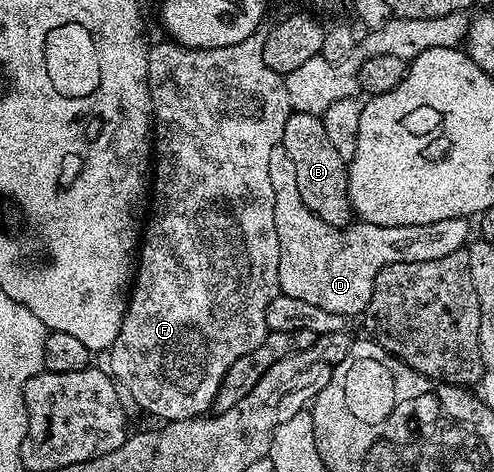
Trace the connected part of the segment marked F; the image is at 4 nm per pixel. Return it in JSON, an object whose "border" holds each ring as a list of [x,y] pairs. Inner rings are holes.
{"border":[[[255,32],[248,36],[248,40],[240,40],[240,44],[224,48],[193,50],[173,40],[158,42],[155,46],[153,43],[149,47],[148,80],[156,119],[156,145],[152,150],[152,213],[144,226],[140,257],[136,263],[134,284],[130,303],[126,306],[124,324],[108,351],[108,370],[123,387],[126,385],[130,389],[130,394],[140,409],[162,418],[163,423],[179,422],[185,418],[201,418],[213,407],[228,368],[232,368],[232,364],[236,364],[240,356],[248,356],[248,352],[260,348],[260,344],[266,339],[268,304],[272,304],[274,297],[280,293],[280,240],[276,236],[274,193],[268,164],[272,161],[272,152],[282,144],[284,124],[288,124],[288,116],[292,111],[285,77],[272,72],[272,68],[268,68],[268,64],[264,62],[265,40],[265,33]]]}

